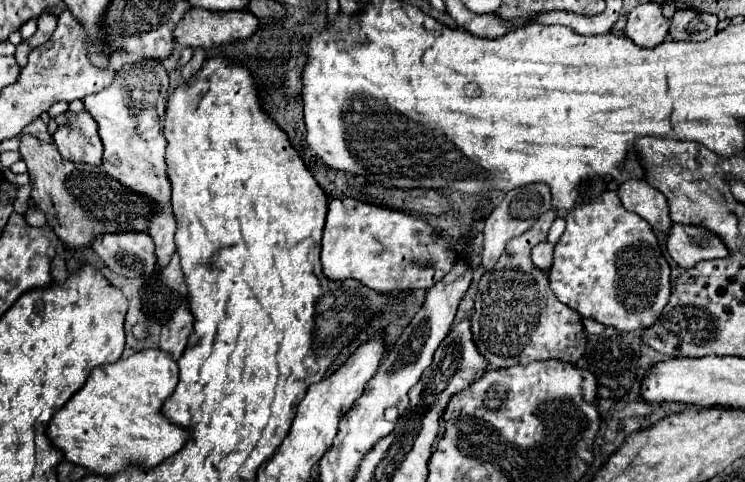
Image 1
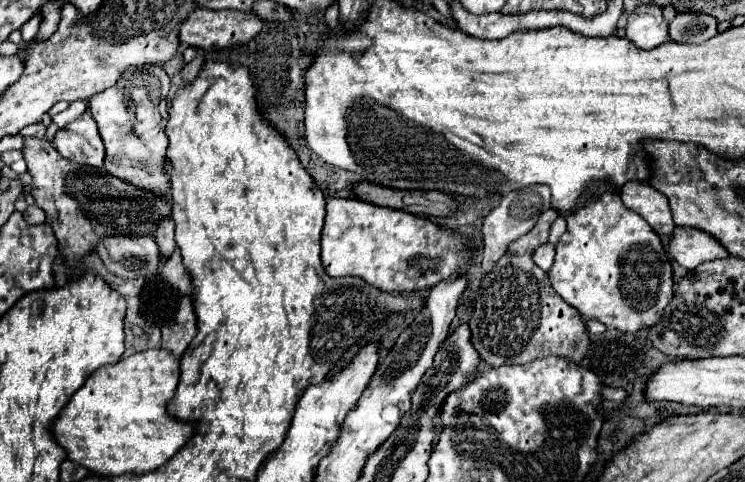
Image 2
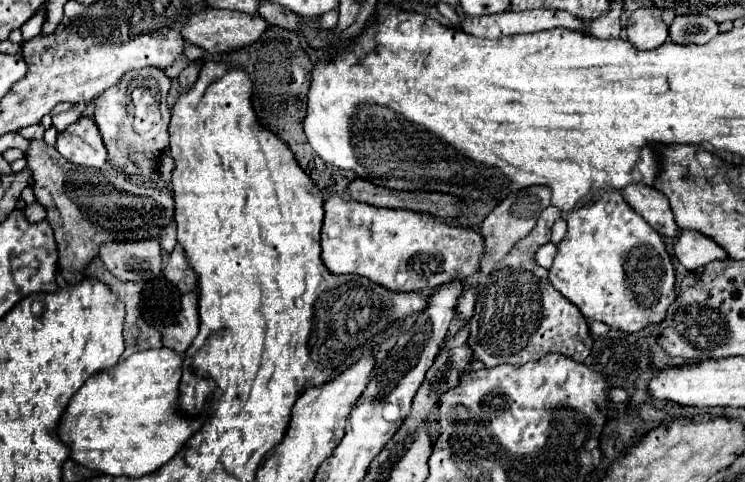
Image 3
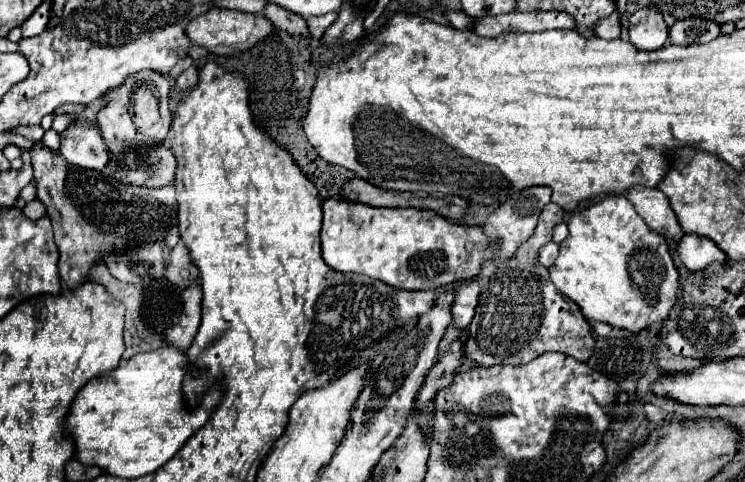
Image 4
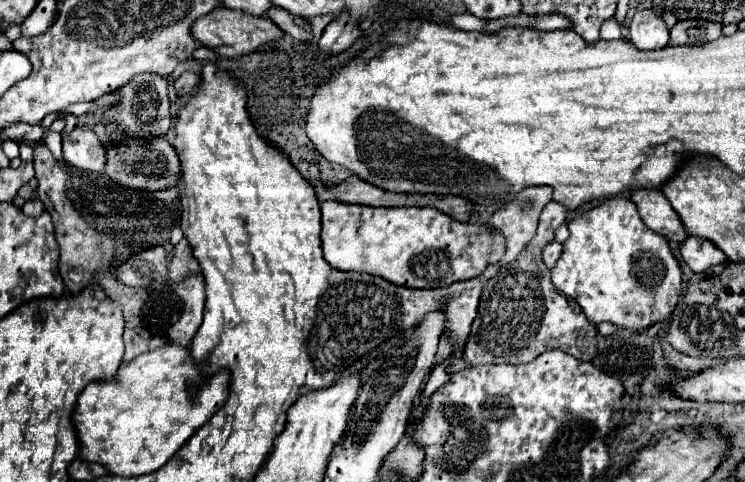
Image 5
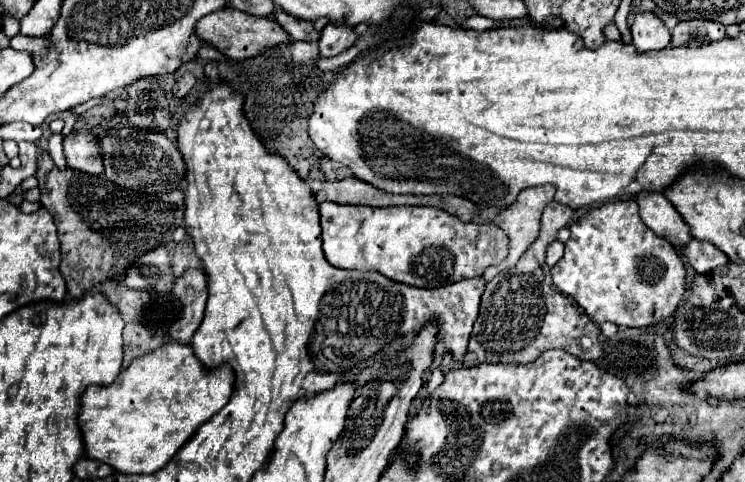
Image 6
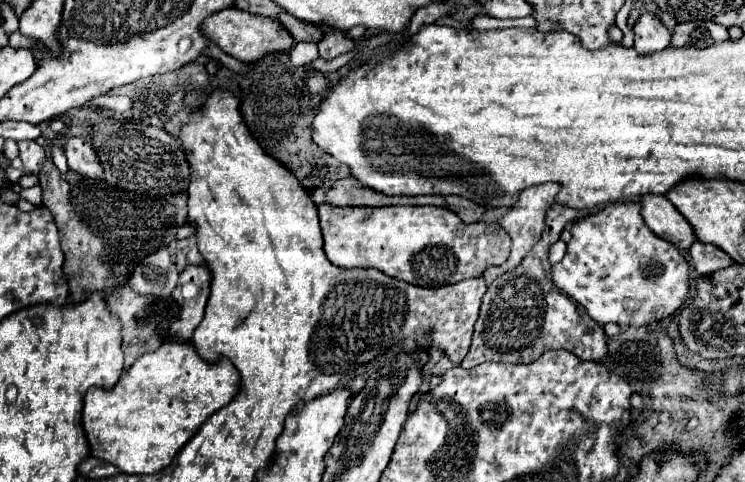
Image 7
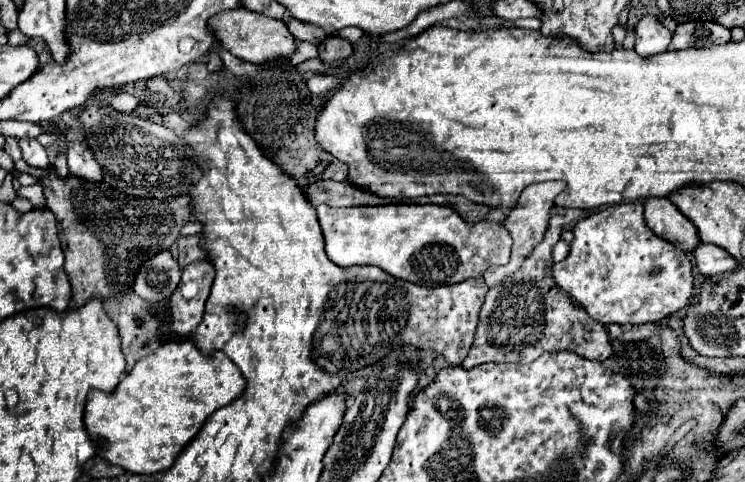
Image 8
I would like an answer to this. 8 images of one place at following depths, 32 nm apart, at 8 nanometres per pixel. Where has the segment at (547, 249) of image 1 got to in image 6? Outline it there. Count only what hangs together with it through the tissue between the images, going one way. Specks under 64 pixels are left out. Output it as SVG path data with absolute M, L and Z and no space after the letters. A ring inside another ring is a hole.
M556 240L554 244L550 244L548 246L548 252L546 252L546 262L550 264L550 266L554 266L560 258L564 256L564 244L560 242L560 240Z

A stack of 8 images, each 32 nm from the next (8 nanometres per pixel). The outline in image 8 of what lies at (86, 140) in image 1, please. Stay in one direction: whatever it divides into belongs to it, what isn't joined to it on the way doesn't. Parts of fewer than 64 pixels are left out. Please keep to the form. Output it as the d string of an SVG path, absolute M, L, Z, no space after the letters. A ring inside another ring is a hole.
M84 142L70 144L66 150L66 158L68 158L68 170L72 176L80 176L80 178L92 180L92 182L102 180L102 170L96 164L90 148Z

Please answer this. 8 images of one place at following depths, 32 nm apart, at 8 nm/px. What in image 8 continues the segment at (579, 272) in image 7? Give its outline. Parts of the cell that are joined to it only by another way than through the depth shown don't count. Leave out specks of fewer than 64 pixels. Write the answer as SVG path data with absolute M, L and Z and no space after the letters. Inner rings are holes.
M624 202L624 204L602 208L590 214L588 218L576 222L572 232L574 232L574 240L570 242L570 254L566 260L554 264L552 276L556 284L564 292L568 292L578 304L582 304L594 320L606 324L616 322L622 326L658 322L692 302L692 294L694 294L692 262L682 250L662 240L646 226L642 202Z

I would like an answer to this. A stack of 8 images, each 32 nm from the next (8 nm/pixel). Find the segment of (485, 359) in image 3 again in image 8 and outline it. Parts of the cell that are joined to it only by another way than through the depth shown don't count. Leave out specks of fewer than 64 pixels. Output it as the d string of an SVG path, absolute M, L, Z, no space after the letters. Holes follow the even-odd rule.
M552 208L550 224L544 234L544 240L534 248L526 258L522 268L508 276L504 284L490 288L486 302L480 312L480 324L474 336L474 344L468 352L468 358L462 362L464 368L474 368L482 362L514 362L530 364L538 360L544 352L568 350L580 354L588 360L604 362L612 356L612 342L608 338L608 328L592 320L580 304L572 302L552 278L552 246L560 240L560 232L570 220L580 220L588 216L590 210L566 210ZM546 304L546 310L544 310ZM604 346L604 350L602 350Z

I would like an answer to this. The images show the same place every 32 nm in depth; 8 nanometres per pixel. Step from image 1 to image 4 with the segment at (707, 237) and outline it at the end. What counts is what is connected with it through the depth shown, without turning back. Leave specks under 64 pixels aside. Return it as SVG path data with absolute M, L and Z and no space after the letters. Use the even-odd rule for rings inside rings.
M684 234L684 238L678 244L678 254L684 266L692 272L698 272L706 268L712 262L724 262L724 252L712 242L696 234Z

